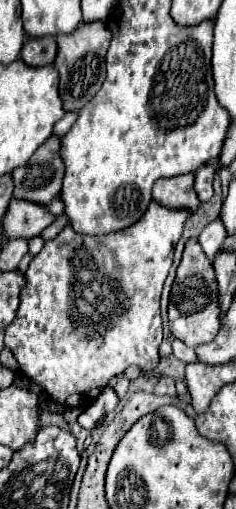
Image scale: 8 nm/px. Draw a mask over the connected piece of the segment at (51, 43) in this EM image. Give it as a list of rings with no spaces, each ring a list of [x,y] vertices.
[[[27,37],[21,49],[21,61],[29,67],[51,65],[53,57],[57,55],[57,45],[53,37]]]

